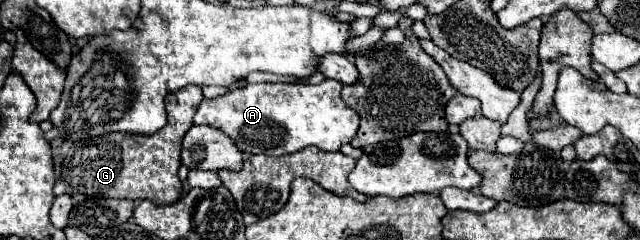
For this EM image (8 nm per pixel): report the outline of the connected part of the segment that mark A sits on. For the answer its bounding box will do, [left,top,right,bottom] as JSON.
[195,79,359,155]

